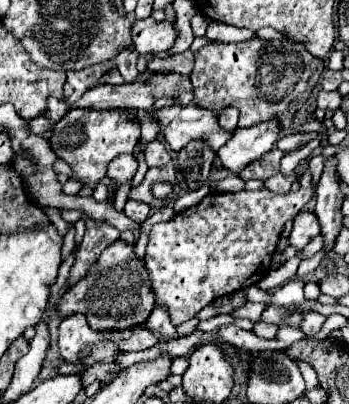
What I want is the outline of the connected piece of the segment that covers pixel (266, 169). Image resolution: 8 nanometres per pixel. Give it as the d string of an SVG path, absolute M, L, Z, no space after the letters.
M273 149L273 151L267 153L265 157L249 163L249 165L239 173L239 177L241 177L243 181L249 181L249 179L269 179L269 177L273 177L273 175L279 171L279 159L281 159L281 155L283 155L283 153L281 153L279 149Z

